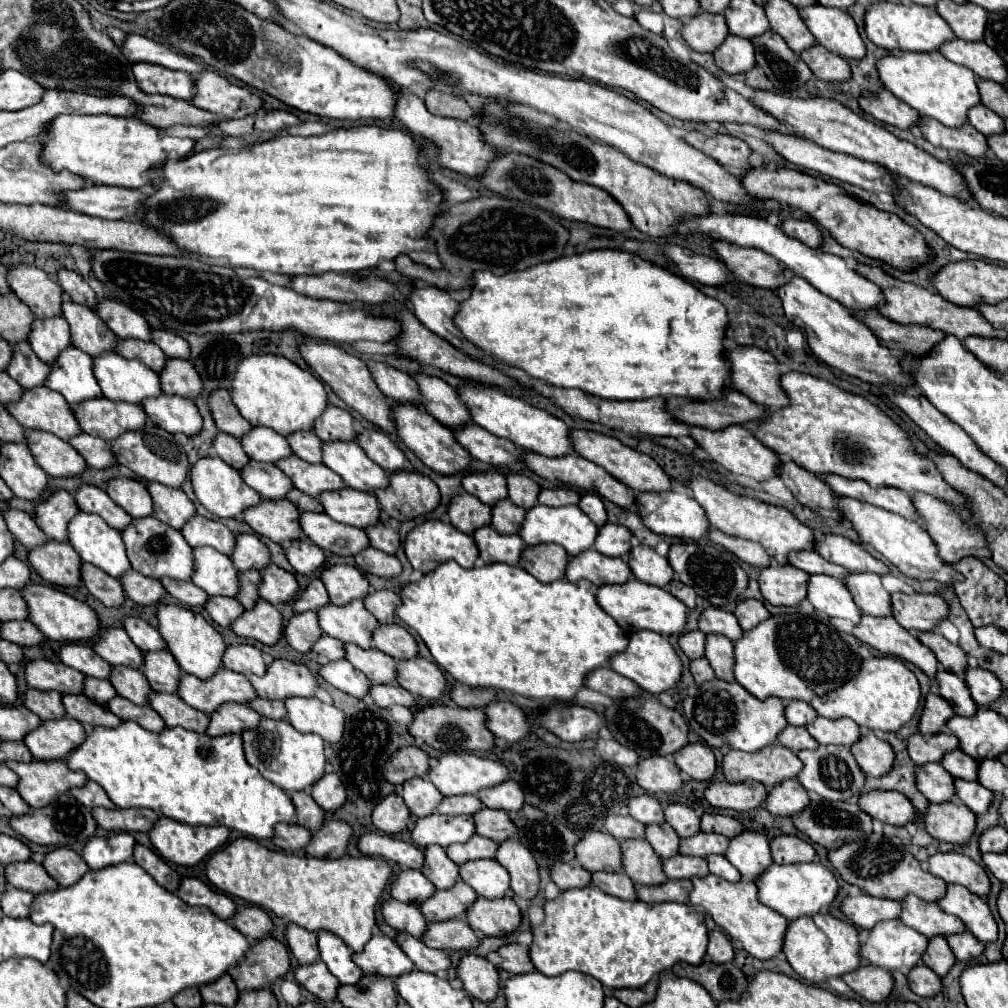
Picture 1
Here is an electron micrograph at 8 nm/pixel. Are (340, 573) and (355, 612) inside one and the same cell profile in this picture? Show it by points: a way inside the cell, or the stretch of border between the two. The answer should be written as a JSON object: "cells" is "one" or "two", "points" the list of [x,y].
{"cells":"two","points":[[332,603],[335,606],[346,606],[347,604],[350,604],[353,600],[364,600]]}

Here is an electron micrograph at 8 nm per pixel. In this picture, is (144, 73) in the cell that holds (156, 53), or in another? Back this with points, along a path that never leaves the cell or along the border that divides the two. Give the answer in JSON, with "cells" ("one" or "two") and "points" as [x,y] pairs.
{"cells":"two","points":[[132,64],[136,64],[137,62],[148,62],[151,64],[158,64],[159,66],[170,68],[171,70],[178,70],[192,74],[194,77]]}

